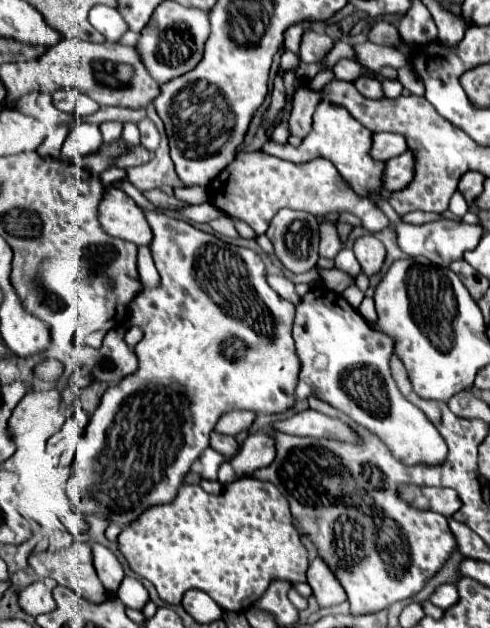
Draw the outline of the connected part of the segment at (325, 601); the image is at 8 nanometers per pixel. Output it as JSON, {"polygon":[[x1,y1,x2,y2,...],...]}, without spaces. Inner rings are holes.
{"polygon":[[316,558,310,564,308,578,310,578,308,584,312,586,312,592,314,592,320,608,332,608,336,604,346,602,344,588,336,582,336,576,332,574,332,570,320,558]]}

